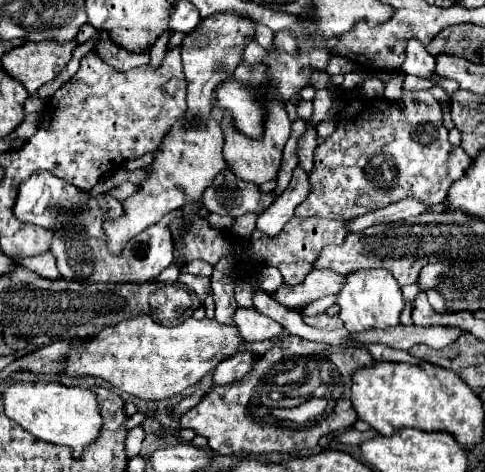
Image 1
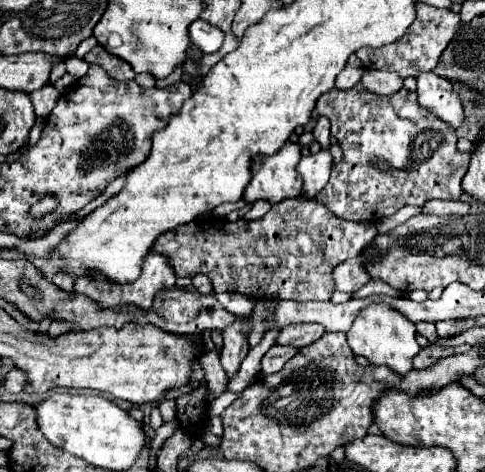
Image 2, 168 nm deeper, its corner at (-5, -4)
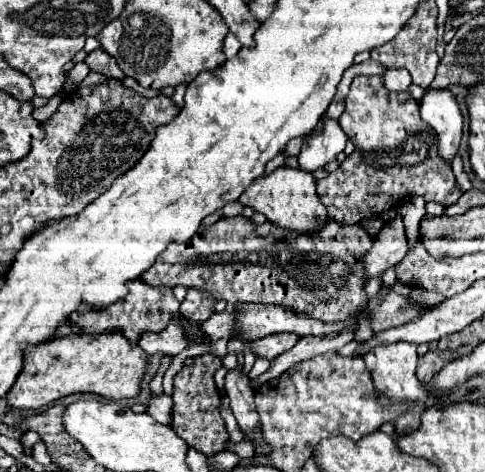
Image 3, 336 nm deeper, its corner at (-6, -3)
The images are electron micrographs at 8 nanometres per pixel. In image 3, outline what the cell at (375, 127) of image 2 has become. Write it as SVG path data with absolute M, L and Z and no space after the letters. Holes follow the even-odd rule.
M356 76L350 84L350 94L346 96L346 110L340 116L340 126L354 144L354 152L340 162L340 166L318 180L318 196L328 210L328 218L338 224L358 224L368 216L380 216L382 212L396 206L402 194L420 194L426 202L440 202L452 206L458 202L462 192L456 186L452 168L438 156L436 134L422 122L418 114L418 102L410 92L390 92L380 84L380 76Z

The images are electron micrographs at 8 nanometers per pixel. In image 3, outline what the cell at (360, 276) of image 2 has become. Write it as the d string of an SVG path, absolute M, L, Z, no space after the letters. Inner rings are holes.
M398 214L394 220L386 222L378 232L378 236L374 238L374 246L364 258L366 278L372 278L378 272L398 264L406 256L406 252L408 252L408 240L404 234L402 216Z

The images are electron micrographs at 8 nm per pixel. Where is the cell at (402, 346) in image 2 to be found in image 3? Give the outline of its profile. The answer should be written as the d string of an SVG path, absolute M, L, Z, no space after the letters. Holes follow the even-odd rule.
M396 342L396 344L388 344L388 346L376 346L374 350L370 350L364 356L366 368L372 374L372 382L374 382L374 392L376 398L382 406L392 406L392 404L404 404L408 402L408 408L402 416L398 416L394 420L394 430L396 434L410 434L420 426L420 414L426 408L428 402L428 392L422 388L422 384L418 382L414 370L416 370L416 344L410 342Z

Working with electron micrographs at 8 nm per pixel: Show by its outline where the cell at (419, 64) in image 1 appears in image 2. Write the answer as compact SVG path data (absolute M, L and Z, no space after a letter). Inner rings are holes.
M421 71L421 75L417 75L417 95L423 107L433 111L439 119L447 121L453 129L459 129L463 123L463 107L449 79Z

